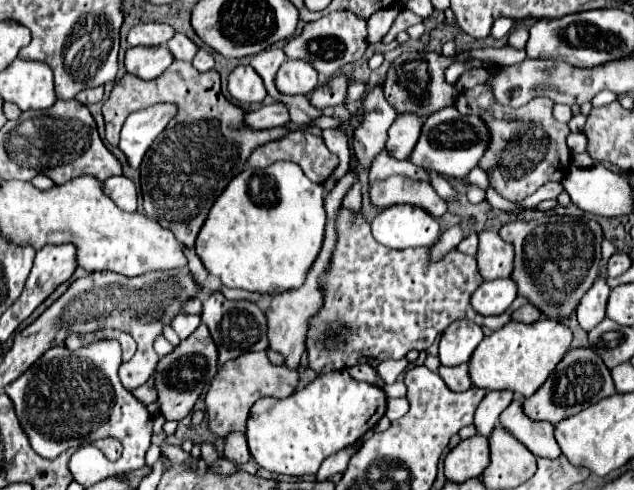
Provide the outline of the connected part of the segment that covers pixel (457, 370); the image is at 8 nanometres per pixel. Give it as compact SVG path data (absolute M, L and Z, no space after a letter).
M468 363L458 365L458 367L444 367L444 365L440 365L438 375L444 379L444 383L452 391L468 391L472 387L470 373L468 373Z

